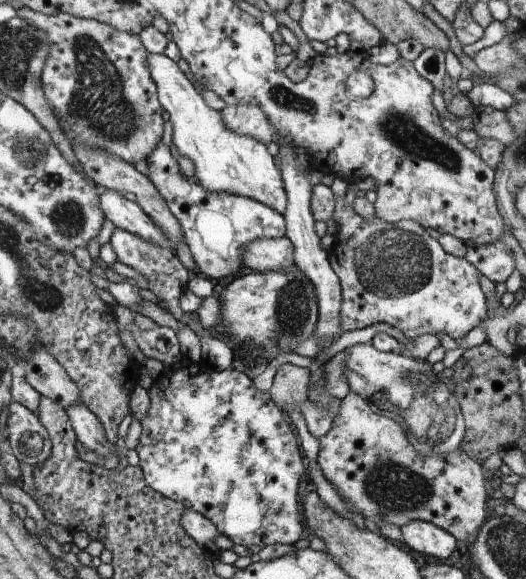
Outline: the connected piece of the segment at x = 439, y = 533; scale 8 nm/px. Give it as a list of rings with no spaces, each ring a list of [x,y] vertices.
[[[409,520],[400,528],[401,540],[417,553],[431,555],[435,559],[447,559],[457,548],[455,536],[433,522]]]

